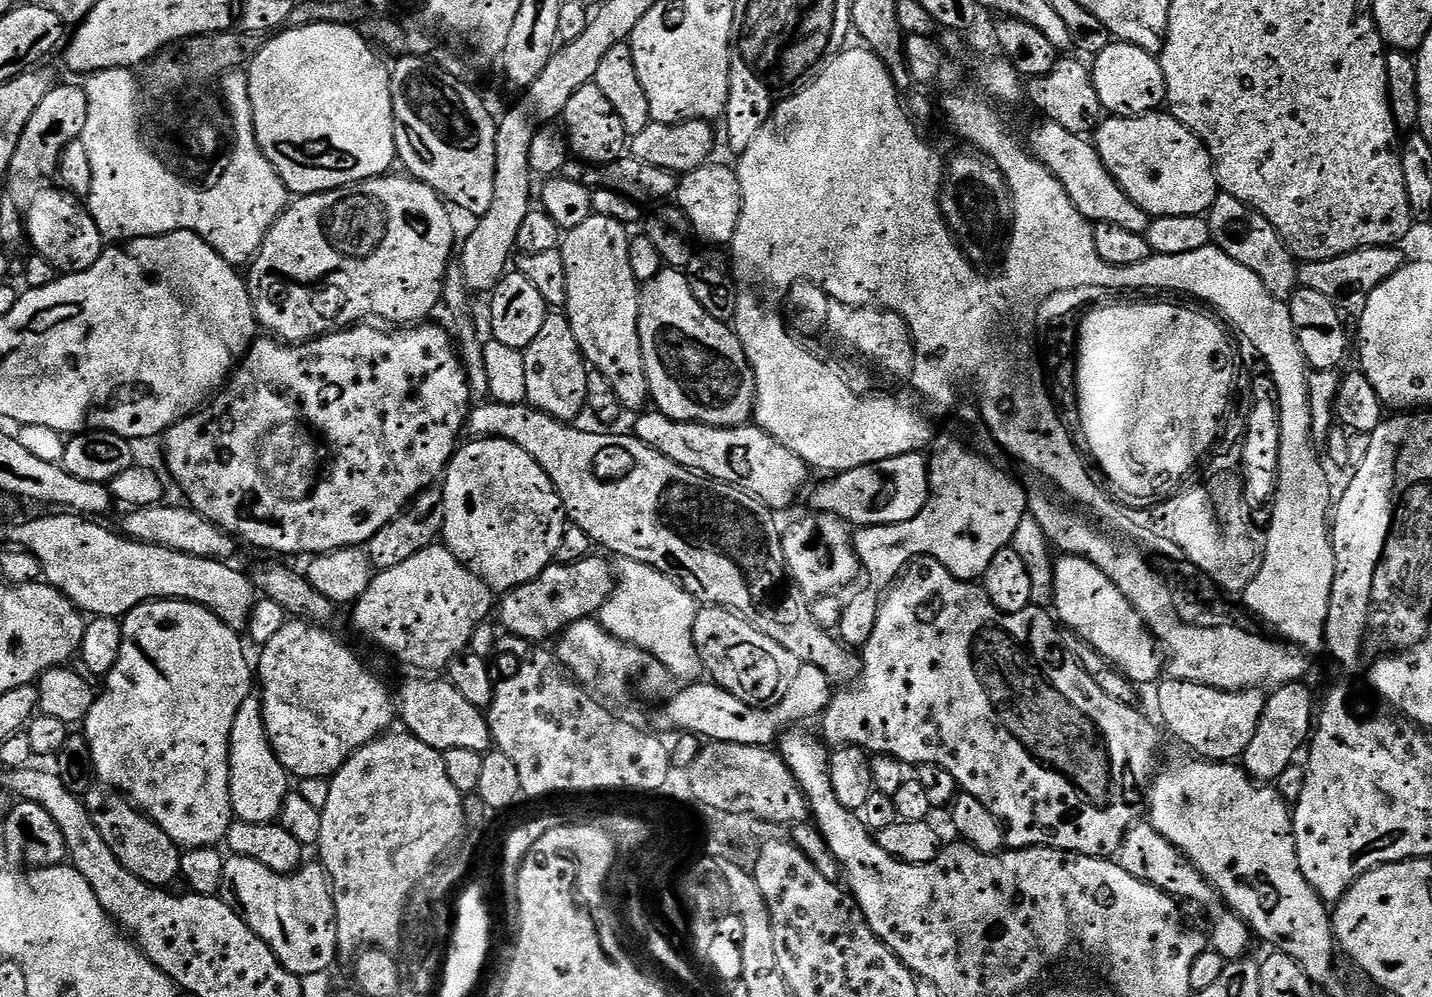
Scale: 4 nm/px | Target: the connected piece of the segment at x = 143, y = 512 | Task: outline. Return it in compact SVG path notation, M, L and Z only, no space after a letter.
M165 502L145 508L133 508L125 513L122 532L130 540L141 540L144 544L162 546L182 554L225 562L233 559L231 556L235 554L238 547L237 541L227 532L223 532L218 526L206 520L202 514L187 506L175 508L171 502Z

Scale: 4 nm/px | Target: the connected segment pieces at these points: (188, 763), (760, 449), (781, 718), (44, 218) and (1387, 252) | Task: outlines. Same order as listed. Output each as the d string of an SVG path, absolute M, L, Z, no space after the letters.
M154 600L150 604L140 604L123 617L122 623L122 650L118 662L114 662L114 670L103 677L104 693L101 691L97 695L82 722L95 779L123 794L144 815L152 817L181 849L219 845L219 840L221 843L227 837L228 828L234 823L228 789L230 730L238 706L254 692L254 668L244 657L245 641L209 608L185 600Z
M644 410L636 420L634 435L646 446L658 450L658 454L666 454L670 462L711 480L721 480L733 484L756 496L780 514L783 508L788 508L809 487L808 475L810 469L794 450L786 450L782 442L778 442L769 432L757 428L755 423L740 424L737 428L719 428L698 422L682 422L670 418L659 410Z
M801 664L798 673L787 687L786 694L771 706L757 706L742 702L714 682L691 683L671 695L654 716L655 724L662 730L680 728L685 733L695 733L701 739L728 742L752 747L771 747L788 728L802 720L819 717L828 708L834 695L829 677L816 666Z
M63 187L40 192L26 208L26 240L33 244L35 255L46 258L61 273L90 270L104 253L106 241L87 207Z
M1381 246L1378 248L1359 248L1350 254L1342 254L1338 258L1325 260L1305 260L1298 268L1299 287L1314 290L1330 298L1341 313L1355 313L1363 305L1369 294L1386 278L1390 278L1405 264L1403 253L1396 246Z

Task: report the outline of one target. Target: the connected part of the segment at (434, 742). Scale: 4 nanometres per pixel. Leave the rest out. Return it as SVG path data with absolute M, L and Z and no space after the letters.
M444 678L406 681L400 688L400 696L398 692L398 716L401 721L404 719L404 724L408 727L405 729L411 735L426 742L426 746L437 748L441 754L450 750L474 750L484 754L493 747L487 715L481 709L470 706L470 702L466 702L466 698L462 698L462 694L458 694L458 690L454 690L454 686Z

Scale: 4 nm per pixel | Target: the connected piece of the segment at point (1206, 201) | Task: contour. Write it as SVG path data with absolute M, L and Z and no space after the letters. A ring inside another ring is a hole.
M1167 111L1105 119L1094 133L1094 143L1108 173L1149 217L1204 216L1218 194L1212 155Z

